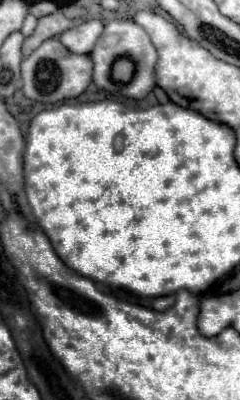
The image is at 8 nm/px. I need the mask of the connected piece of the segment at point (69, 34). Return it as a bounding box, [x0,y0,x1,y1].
[59,19,103,55]

